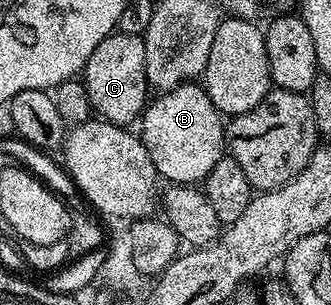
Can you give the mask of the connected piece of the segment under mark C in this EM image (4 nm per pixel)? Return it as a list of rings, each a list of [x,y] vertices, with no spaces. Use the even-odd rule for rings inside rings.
[[[111,33],[98,44],[84,67],[84,85],[93,113],[99,119],[115,124],[130,124],[147,105],[146,44],[139,35]]]

